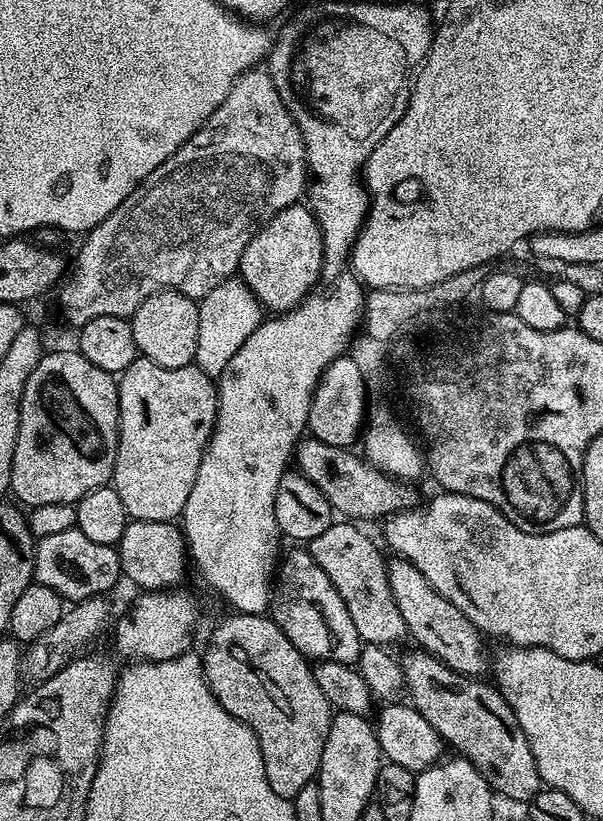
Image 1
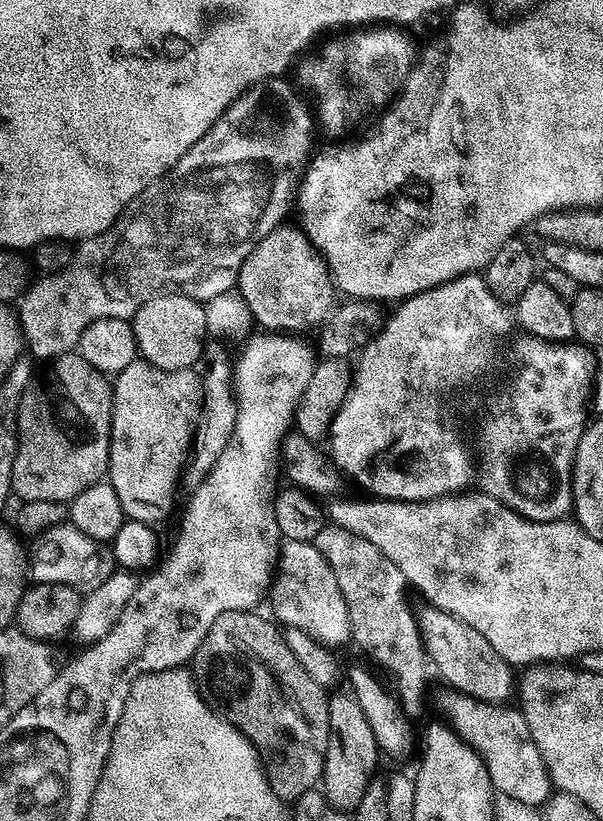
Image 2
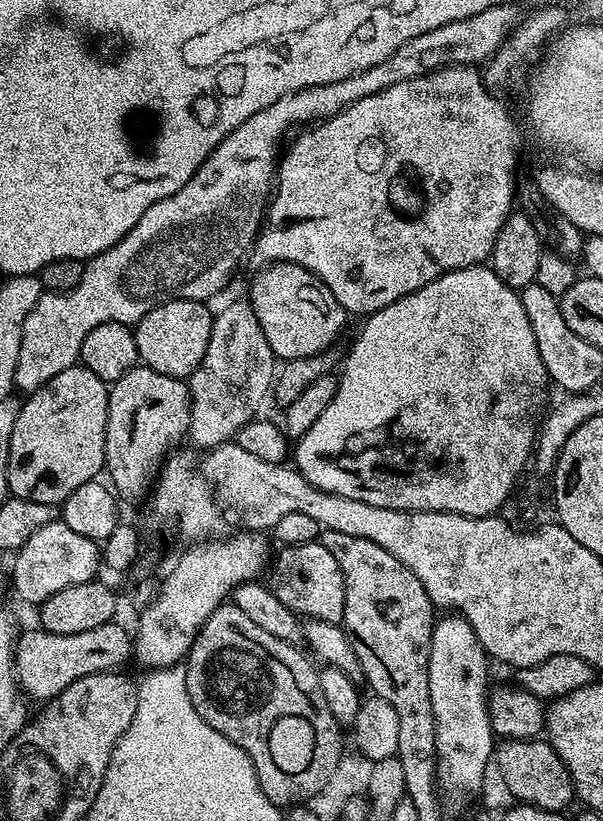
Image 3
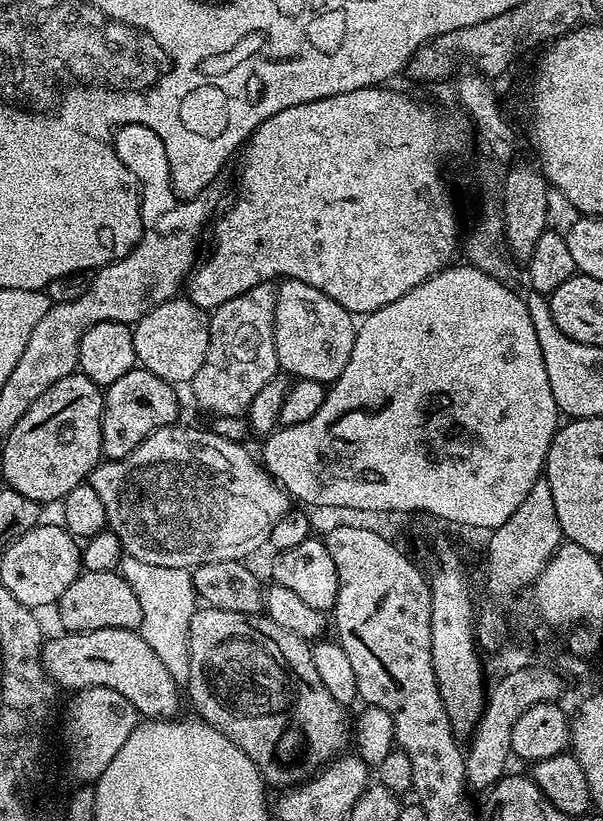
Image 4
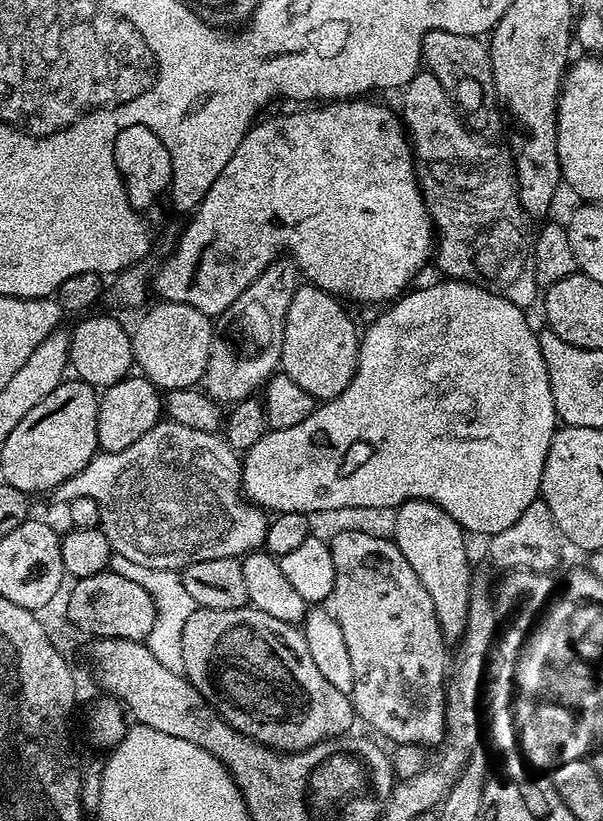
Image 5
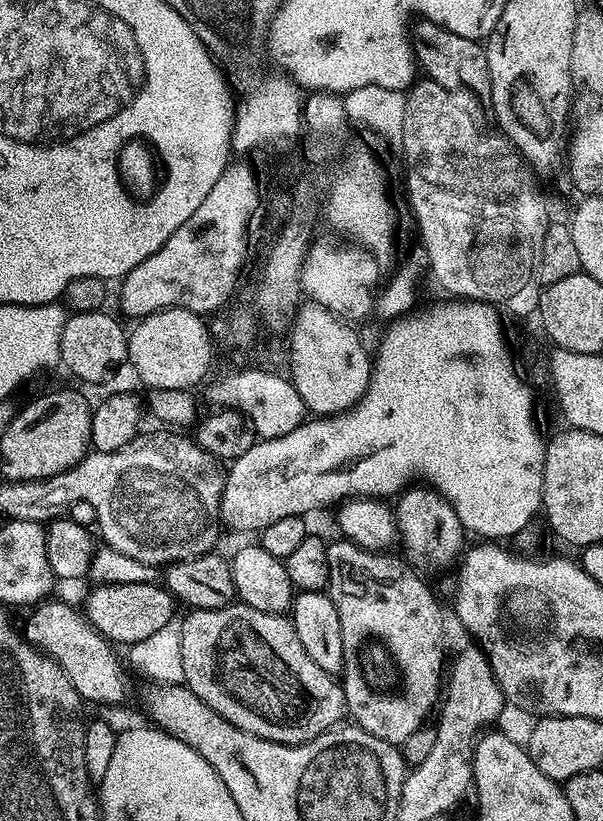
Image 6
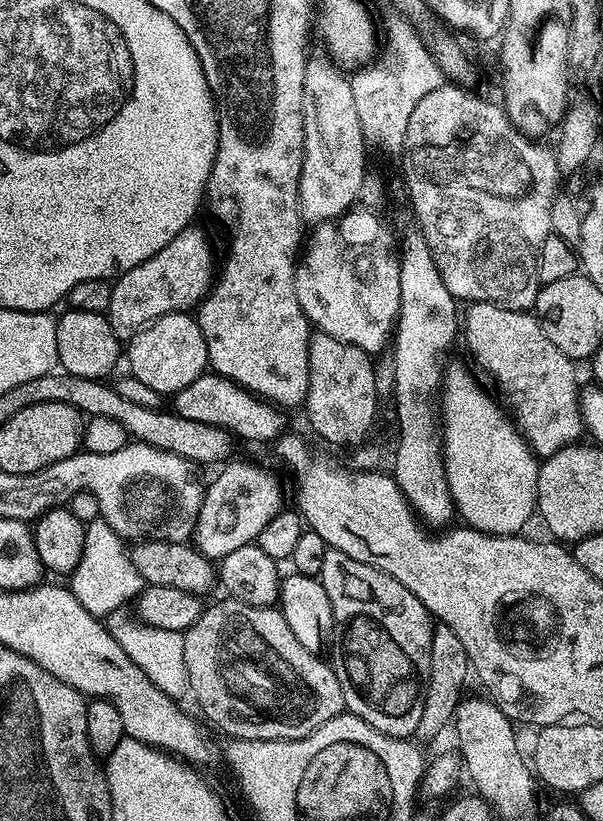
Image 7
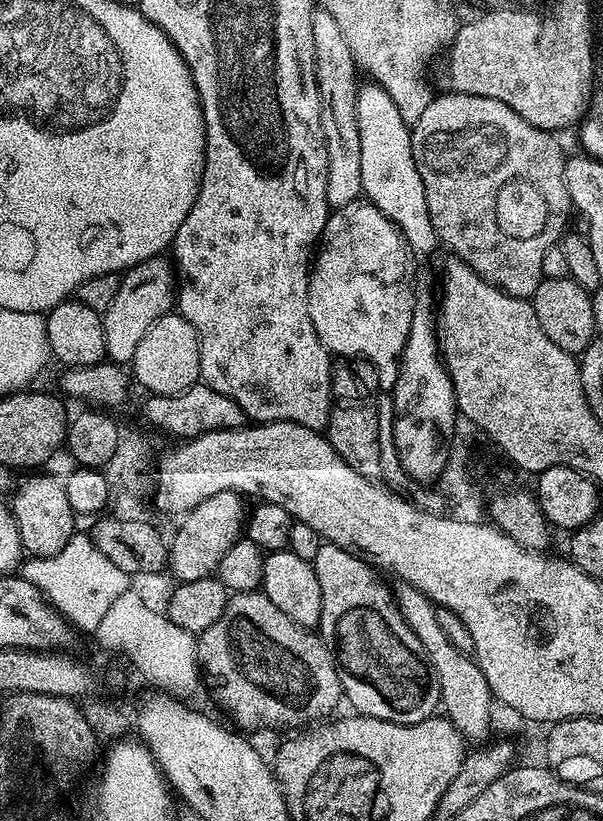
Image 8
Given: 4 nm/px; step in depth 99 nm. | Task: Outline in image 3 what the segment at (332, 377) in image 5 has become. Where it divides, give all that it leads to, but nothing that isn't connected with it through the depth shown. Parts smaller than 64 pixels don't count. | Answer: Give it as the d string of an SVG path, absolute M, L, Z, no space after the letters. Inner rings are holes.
M285 260L261 267L259 271L248 288L246 299L254 314L258 314L262 334L266 334L266 342L270 342L270 350L277 358L281 361L310 358L337 343L346 313L315 272Z

